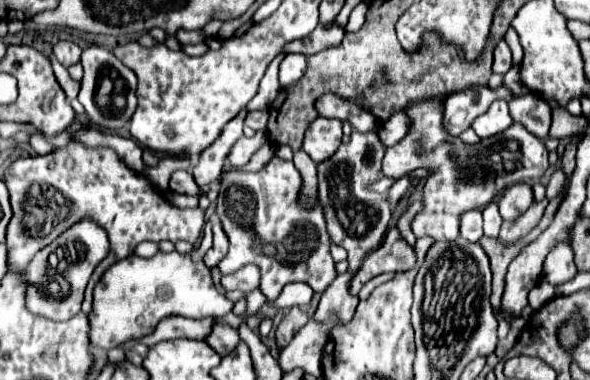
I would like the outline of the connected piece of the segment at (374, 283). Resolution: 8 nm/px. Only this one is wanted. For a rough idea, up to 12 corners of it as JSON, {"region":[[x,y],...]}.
{"region":[[380,274],[368,280],[362,290],[360,298],[368,298],[370,292],[382,282],[390,278],[390,274]]}

